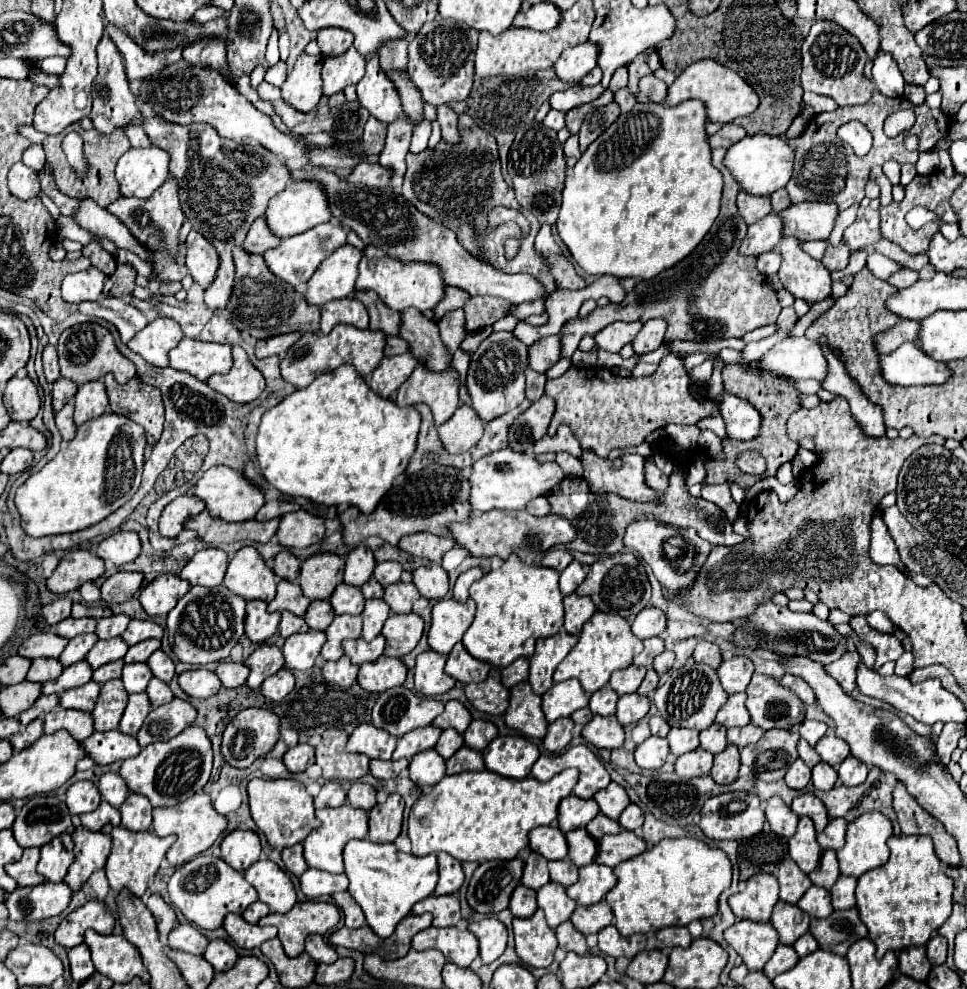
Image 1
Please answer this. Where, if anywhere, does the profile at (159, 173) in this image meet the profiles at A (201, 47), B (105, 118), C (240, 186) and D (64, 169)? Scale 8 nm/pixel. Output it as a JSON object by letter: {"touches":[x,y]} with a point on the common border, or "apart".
{"A":"apart","B":"apart","C":{"touches":[166,153]},"D":{"touches":[114,171]}}

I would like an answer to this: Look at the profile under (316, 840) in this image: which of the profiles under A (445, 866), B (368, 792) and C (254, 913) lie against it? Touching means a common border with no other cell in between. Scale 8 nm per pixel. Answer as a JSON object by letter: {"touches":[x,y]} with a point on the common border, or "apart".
{"A":"apart","B":{"touches":[356,807]},"C":"apart"}

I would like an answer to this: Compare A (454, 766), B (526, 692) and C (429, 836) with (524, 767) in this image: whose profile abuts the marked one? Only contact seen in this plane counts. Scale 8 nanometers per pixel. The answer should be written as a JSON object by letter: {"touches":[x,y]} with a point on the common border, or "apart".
{"A":{"touches":[483,760]},"B":{"touches":[521,735]},"C":{"touches":[507,776]}}

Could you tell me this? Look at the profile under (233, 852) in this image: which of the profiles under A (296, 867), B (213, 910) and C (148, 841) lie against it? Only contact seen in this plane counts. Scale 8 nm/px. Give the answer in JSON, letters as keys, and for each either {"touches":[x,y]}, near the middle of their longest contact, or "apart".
{"A":"apart","B":{"touches":[230,865]},"C":"apart"}

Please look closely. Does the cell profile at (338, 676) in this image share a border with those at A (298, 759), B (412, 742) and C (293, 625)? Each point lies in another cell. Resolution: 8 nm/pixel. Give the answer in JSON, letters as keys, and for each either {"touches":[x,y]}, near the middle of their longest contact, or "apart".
{"A":"apart","B":"apart","C":"apart"}

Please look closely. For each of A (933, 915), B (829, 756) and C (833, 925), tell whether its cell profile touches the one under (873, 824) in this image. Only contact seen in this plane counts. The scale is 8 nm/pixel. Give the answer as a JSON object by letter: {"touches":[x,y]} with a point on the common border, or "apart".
{"A":{"touches":[882,864]},"B":"apart","C":"apart"}

